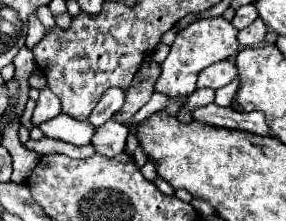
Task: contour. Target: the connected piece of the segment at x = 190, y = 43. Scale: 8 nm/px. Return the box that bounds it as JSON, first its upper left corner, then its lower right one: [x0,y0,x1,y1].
[155,16,241,96]

